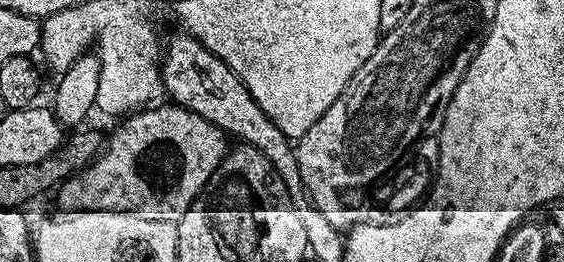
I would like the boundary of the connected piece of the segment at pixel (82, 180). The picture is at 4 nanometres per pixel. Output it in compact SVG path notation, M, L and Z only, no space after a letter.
M156 103L139 111L132 111L124 121L106 137L106 144L91 164L59 186L56 201L64 211L93 209L94 211L114 211L115 213L136 213L139 217L155 221L180 221L190 207L190 203L206 187L210 175L222 163L230 145L226 135L214 123L202 119L202 115L191 113L189 109L175 103Z

